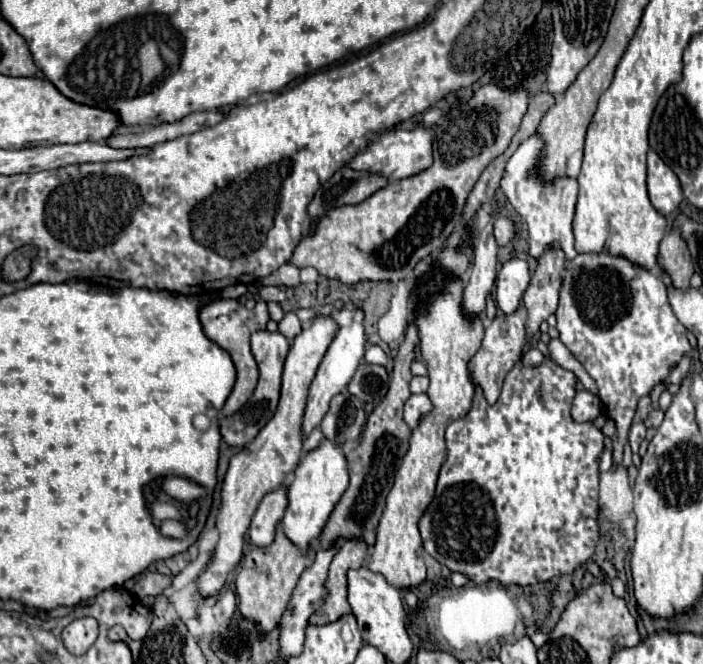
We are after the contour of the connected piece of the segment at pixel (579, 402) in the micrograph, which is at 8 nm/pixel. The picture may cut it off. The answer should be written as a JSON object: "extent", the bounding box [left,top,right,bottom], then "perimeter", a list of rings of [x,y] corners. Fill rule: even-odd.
{"extent":[571,389,601,423],"perimeter":[[[585,389],[577,391],[573,405],[571,405],[571,417],[577,423],[585,423],[585,421],[593,421],[597,417],[597,413],[601,411],[601,401],[599,397],[587,393]]]}

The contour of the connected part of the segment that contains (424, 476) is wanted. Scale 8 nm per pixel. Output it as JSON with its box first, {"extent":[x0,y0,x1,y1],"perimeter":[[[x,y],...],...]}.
{"extent":[367,279,485,591],"perimeter":[[[451,279],[447,283],[447,289],[431,297],[423,309],[425,311],[419,313],[415,323],[419,327],[419,337],[421,337],[419,349],[423,359],[427,361],[427,371],[431,381],[427,395],[433,403],[433,411],[421,419],[417,429],[413,429],[409,451],[403,457],[403,463],[395,475],[395,485],[387,495],[387,507],[379,521],[371,561],[367,563],[369,571],[383,575],[389,585],[403,591],[421,585],[427,577],[427,567],[423,561],[423,541],[419,535],[419,519],[433,501],[437,475],[447,457],[445,429],[451,421],[465,417],[471,409],[475,387],[471,385],[467,365],[471,357],[479,351],[485,331],[481,319],[469,319],[461,311],[459,279]]]}

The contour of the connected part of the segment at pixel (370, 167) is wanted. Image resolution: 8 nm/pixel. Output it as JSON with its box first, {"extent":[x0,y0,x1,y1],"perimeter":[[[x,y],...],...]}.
{"extent":[347,123,435,181],"perimeter":[[[417,123],[417,129],[413,129],[413,131],[397,129],[397,131],[385,133],[381,137],[377,137],[375,141],[371,141],[371,145],[363,153],[353,157],[347,165],[353,171],[367,171],[367,173],[373,173],[373,175],[383,175],[389,181],[399,181],[399,179],[413,177],[413,175],[421,173],[423,169],[427,169],[433,161],[433,157],[431,157],[433,135],[435,135],[435,131],[433,129],[423,129],[421,123]]]}

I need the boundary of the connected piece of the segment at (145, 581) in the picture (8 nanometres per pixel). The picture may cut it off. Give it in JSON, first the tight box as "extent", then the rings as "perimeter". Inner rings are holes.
{"extent":[131,573,171,599],"perimeter":[[[145,573],[143,577],[137,579],[137,583],[133,585],[131,593],[137,597],[137,599],[143,599],[147,595],[151,597],[157,597],[163,593],[163,589],[167,589],[171,585],[171,577],[165,577],[161,573]]]}

